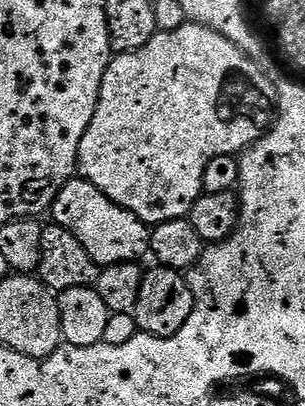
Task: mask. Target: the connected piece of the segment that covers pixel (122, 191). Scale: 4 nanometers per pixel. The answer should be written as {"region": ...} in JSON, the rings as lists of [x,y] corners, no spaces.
{"region":[[[194,23],[177,27],[177,31],[156,32],[155,37],[149,39],[149,43],[145,43],[145,47],[112,56],[103,76],[95,114],[81,139],[77,169],[82,180],[93,183],[93,187],[97,187],[105,195],[109,195],[109,199],[113,199],[113,203],[133,211],[133,215],[137,215],[137,219],[144,221],[148,227],[154,227],[173,219],[186,218],[190,214],[193,203],[197,203],[197,199],[204,194],[203,180],[205,179],[205,167],[209,167],[209,159],[217,159],[217,155],[234,157],[242,154],[244,149],[258,143],[260,137],[271,128],[277,116],[276,82],[274,80],[271,82],[263,74],[259,63],[258,60],[248,57],[229,39],[225,39],[225,35],[213,31],[207,25]]]}

